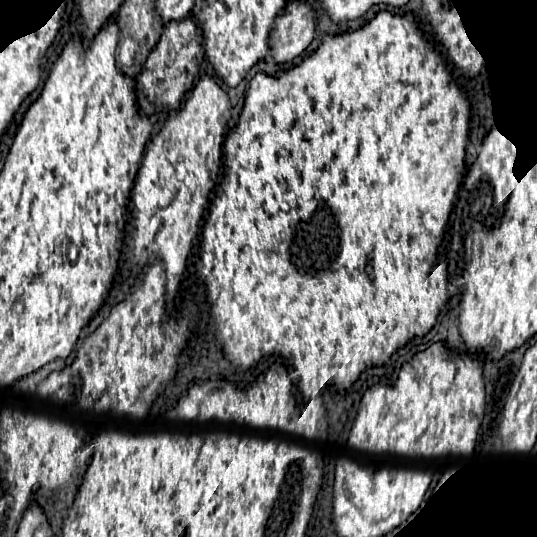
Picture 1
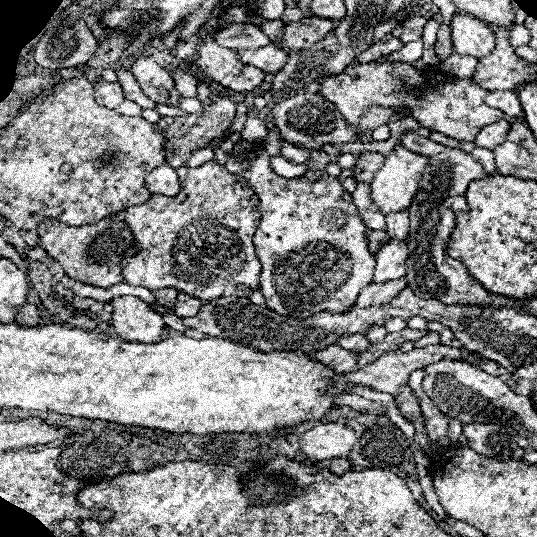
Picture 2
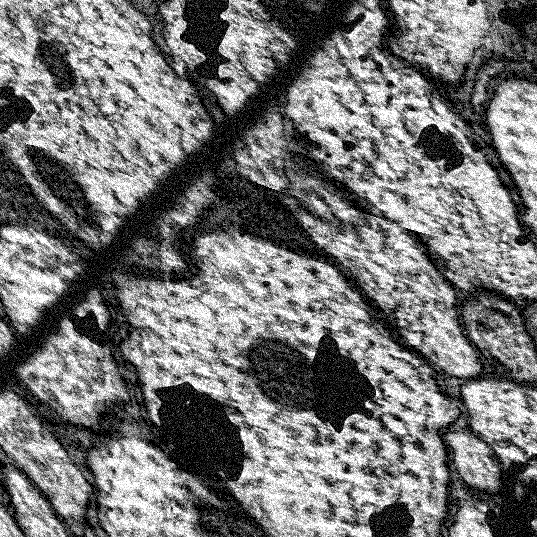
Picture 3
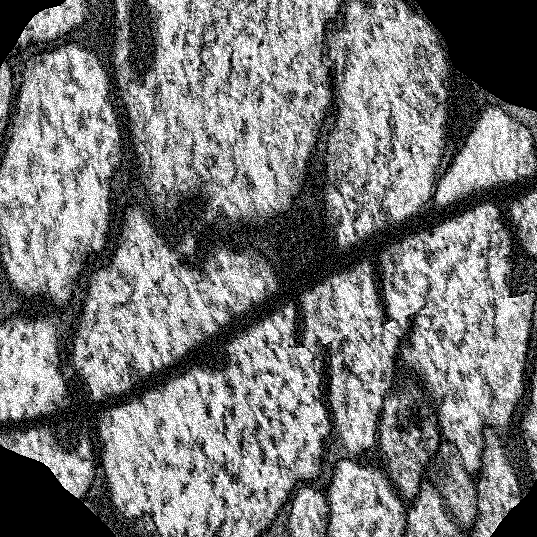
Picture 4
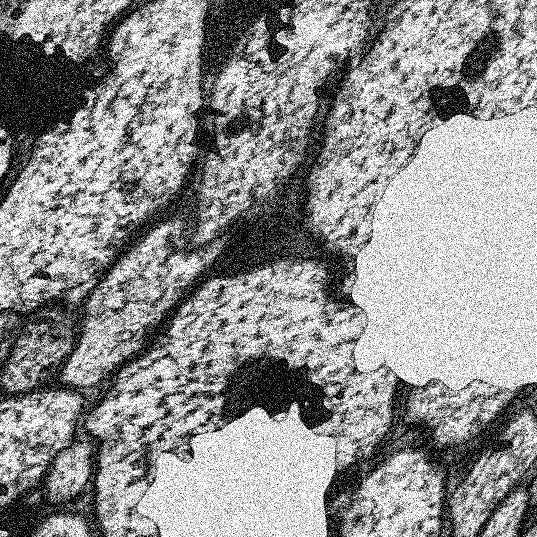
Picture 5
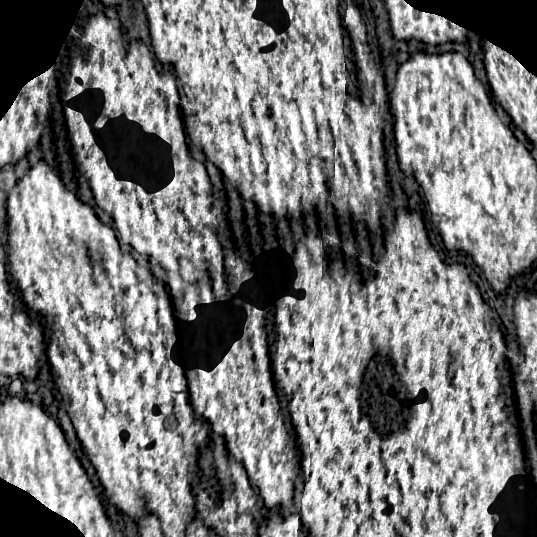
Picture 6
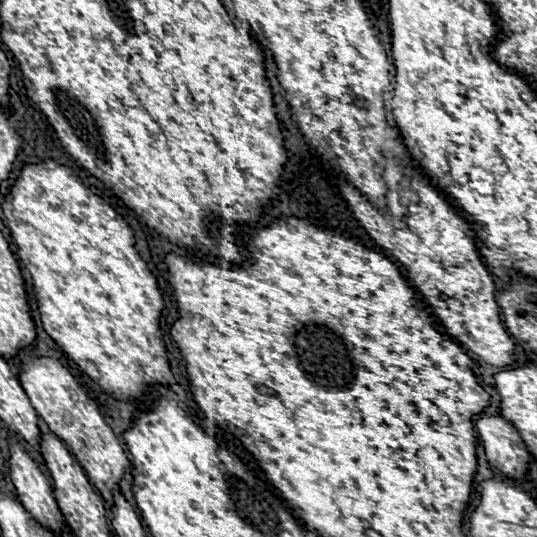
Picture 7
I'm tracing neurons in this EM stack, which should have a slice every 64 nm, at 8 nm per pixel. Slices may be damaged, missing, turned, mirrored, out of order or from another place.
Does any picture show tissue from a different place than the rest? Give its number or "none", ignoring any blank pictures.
2

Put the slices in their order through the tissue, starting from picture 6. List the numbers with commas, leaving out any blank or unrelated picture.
6, 4, 7, 3, 5, 1

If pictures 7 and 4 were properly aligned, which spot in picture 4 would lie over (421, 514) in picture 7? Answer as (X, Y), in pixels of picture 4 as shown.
(199, 535)

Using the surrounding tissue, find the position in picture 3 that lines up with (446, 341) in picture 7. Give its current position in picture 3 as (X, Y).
(408, 351)

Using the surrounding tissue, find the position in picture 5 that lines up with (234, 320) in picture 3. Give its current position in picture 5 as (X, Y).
(298, 336)

